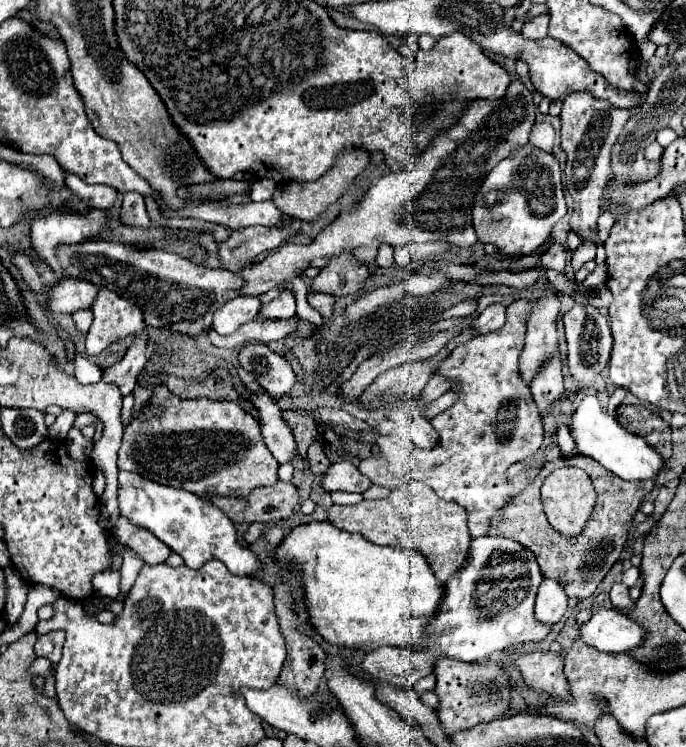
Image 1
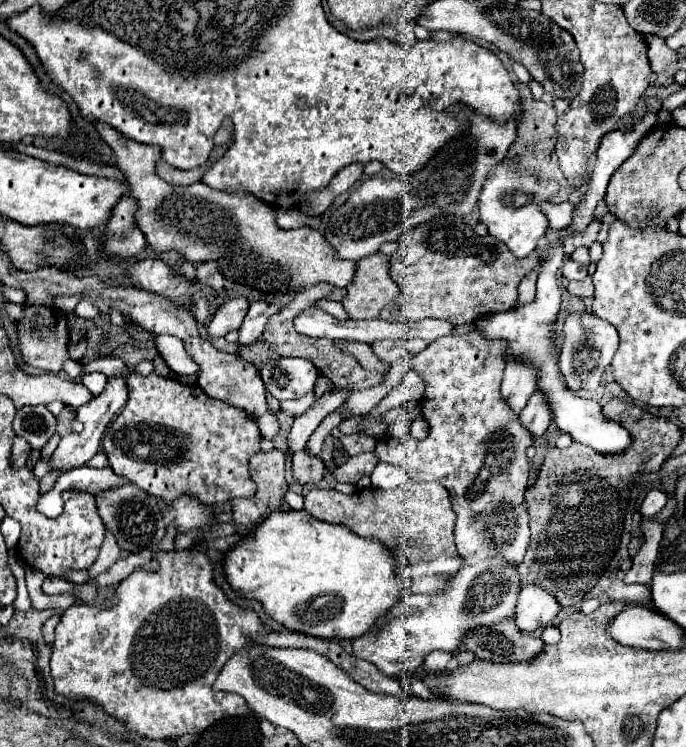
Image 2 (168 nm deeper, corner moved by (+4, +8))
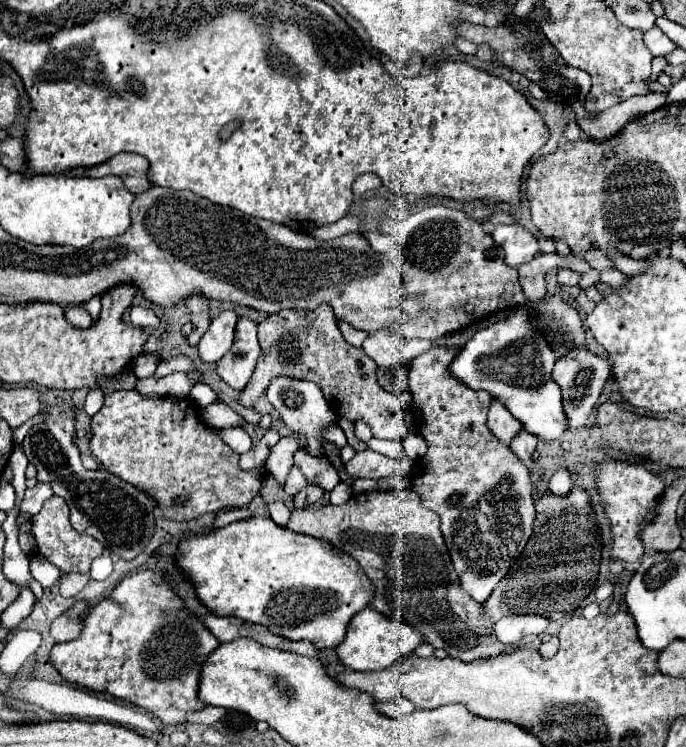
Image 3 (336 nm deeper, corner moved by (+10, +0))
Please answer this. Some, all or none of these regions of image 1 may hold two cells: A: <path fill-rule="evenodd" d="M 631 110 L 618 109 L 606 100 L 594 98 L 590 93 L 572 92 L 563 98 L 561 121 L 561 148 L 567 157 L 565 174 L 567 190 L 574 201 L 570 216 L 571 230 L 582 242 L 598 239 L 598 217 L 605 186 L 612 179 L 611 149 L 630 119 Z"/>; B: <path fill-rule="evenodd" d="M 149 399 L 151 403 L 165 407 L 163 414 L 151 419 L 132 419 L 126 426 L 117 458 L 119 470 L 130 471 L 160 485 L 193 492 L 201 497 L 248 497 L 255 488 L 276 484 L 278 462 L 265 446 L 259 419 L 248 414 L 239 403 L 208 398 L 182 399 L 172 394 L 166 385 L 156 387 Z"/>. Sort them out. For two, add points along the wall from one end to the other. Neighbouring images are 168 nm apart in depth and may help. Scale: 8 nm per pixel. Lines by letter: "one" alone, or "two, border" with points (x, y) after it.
A: one
B: one

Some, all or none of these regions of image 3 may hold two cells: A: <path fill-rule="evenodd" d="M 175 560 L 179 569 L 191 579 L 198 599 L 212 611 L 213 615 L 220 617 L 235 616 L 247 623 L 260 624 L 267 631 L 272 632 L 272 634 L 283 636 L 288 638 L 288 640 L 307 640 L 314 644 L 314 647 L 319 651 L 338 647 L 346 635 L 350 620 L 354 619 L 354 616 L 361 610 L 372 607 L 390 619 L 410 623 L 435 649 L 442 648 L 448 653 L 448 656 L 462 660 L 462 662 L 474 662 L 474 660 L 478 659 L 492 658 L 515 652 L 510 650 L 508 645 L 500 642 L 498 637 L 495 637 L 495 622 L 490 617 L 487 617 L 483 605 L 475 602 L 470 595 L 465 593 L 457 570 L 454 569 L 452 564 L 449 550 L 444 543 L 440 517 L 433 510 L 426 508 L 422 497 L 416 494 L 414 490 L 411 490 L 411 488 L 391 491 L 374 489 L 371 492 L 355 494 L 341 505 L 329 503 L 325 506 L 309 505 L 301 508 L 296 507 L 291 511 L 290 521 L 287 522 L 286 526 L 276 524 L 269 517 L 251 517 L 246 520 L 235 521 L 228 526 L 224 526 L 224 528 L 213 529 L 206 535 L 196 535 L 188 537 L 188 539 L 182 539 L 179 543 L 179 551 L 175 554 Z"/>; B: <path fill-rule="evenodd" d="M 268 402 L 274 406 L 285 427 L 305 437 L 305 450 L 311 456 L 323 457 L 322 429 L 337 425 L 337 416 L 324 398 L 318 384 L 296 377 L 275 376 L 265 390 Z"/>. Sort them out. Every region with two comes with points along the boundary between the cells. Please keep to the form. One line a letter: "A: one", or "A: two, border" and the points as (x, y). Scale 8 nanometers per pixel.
A: two, border (285, 526), (321, 537), (346, 551), (363, 569), (374, 587), (370, 606)
B: one

